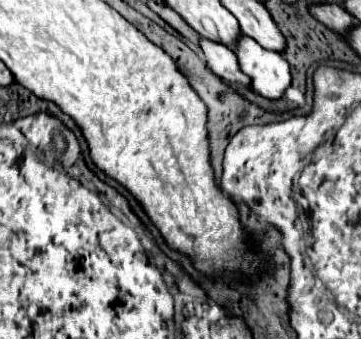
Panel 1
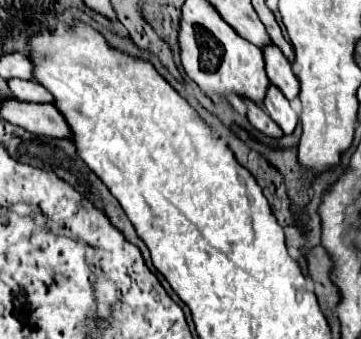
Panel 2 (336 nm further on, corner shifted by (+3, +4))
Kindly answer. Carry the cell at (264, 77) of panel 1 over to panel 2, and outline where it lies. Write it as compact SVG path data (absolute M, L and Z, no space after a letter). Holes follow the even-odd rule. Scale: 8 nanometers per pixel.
M269 85L267 95L265 95L265 101L263 101L263 107L269 113L269 117L277 125L281 125L283 133L293 133L293 129L299 123L299 115L291 109L289 99L275 85Z

